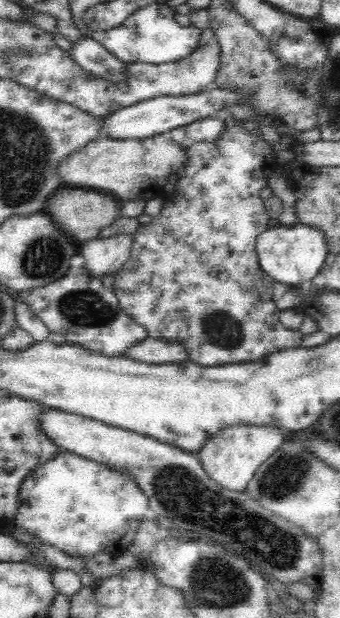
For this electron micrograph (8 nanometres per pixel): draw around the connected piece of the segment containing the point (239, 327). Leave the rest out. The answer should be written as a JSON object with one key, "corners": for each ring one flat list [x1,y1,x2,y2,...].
{"corners":[[227,113,225,117,225,127,220,138,216,142,198,142,187,148,189,155,188,167,178,174,176,182,175,196,172,202,168,202,160,216,146,225,140,224,133,233,134,242,132,250,126,264,122,266,119,272,113,275,114,285,112,287,118,299,120,308,130,315,134,322,146,329,147,336,153,339,164,339,172,343,184,343,188,348,188,360,193,363,205,366,224,366,224,364,256,362,264,356,270,356,282,350,294,349,300,347,303,334,299,330,288,330,279,319,280,311,276,307,275,297,273,295,274,281,267,277,266,273,260,268,256,243,259,234,268,230,274,222,266,213,265,204,260,197,260,190,268,185,268,169,270,167,270,145,262,137,252,134,242,127,231,114]]}

